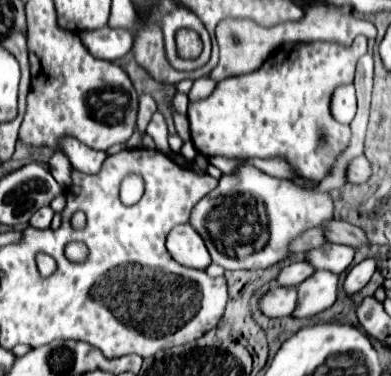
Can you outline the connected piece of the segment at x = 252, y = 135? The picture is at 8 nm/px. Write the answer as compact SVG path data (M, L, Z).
M357 37L351 46L331 40L315 42L285 42L281 44L259 70L225 78L217 84L209 98L191 102L187 110L191 140L203 156L229 156L229 158L273 158L283 156L291 162L301 178L321 182L329 172L335 156L347 146L349 126L335 122L329 112L329 100L337 86L351 84L355 64L368 49L365 37Z

